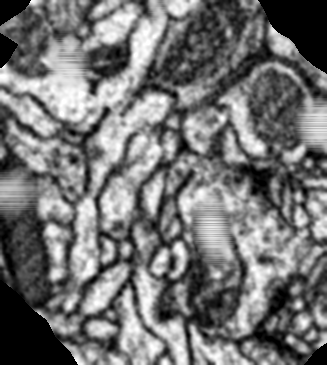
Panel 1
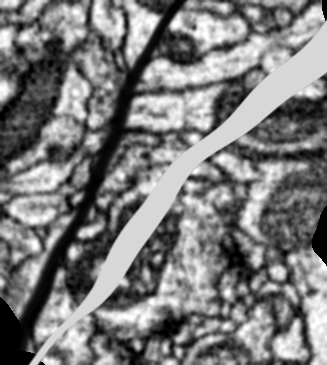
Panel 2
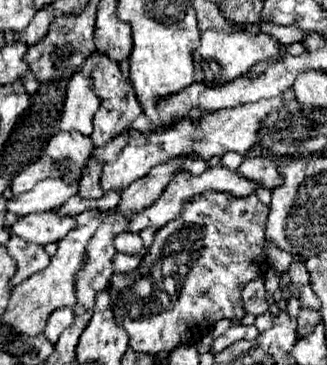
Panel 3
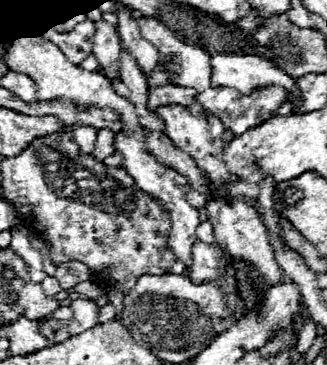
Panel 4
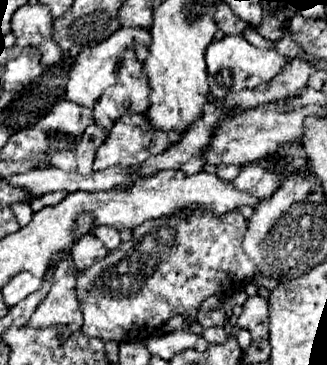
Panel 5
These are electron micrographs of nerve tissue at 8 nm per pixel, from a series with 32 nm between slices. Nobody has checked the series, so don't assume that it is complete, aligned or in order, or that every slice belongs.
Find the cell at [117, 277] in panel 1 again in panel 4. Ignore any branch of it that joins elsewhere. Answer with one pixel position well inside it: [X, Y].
[105, 41]

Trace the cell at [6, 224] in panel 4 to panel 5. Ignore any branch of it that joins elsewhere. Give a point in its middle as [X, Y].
[134, 355]

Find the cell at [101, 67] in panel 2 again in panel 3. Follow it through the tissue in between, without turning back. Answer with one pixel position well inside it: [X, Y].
[120, 106]

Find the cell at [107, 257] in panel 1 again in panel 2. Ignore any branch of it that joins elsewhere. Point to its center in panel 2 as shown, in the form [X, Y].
[82, 177]

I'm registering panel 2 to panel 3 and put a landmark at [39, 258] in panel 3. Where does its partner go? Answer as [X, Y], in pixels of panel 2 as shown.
[30, 242]

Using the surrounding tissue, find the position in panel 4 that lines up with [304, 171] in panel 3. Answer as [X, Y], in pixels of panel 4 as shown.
[205, 303]

